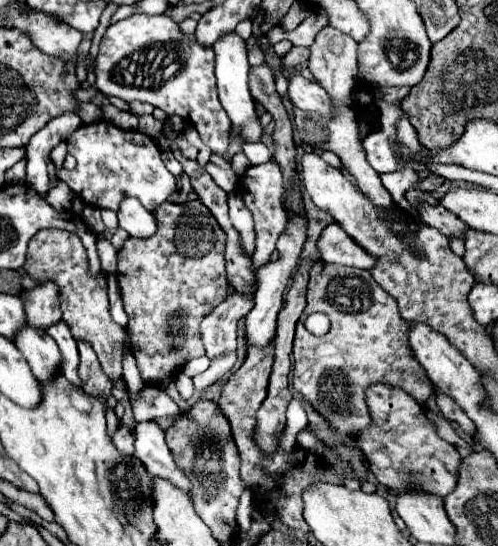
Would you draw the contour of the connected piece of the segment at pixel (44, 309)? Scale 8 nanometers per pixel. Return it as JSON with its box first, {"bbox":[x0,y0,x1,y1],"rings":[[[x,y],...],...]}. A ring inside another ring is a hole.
{"bbox":[19,281,61,329],"rings":[[[45,281],[35,285],[33,289],[23,291],[19,297],[25,305],[27,323],[37,325],[41,329],[47,329],[49,325],[57,323],[57,319],[61,319],[59,295],[61,293],[53,281]]]}

